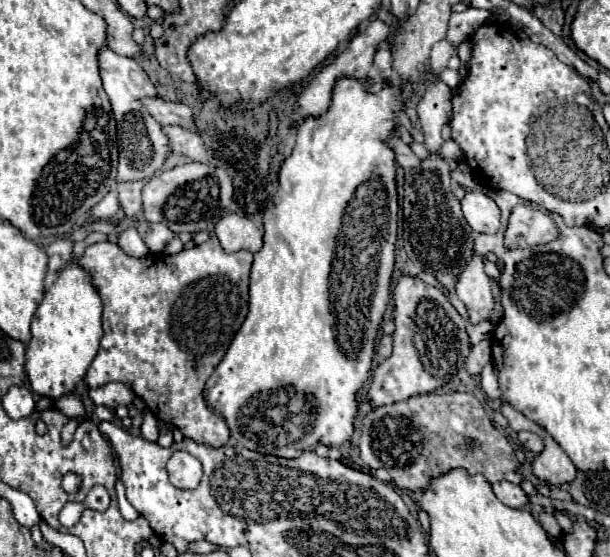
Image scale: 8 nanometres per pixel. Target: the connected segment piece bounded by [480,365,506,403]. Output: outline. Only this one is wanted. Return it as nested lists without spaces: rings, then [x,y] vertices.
[[[486,365],[482,375],[480,375],[480,385],[484,389],[484,393],[490,397],[490,399],[496,399],[500,403],[506,403],[500,387],[498,387],[498,373],[494,369],[494,365]]]

